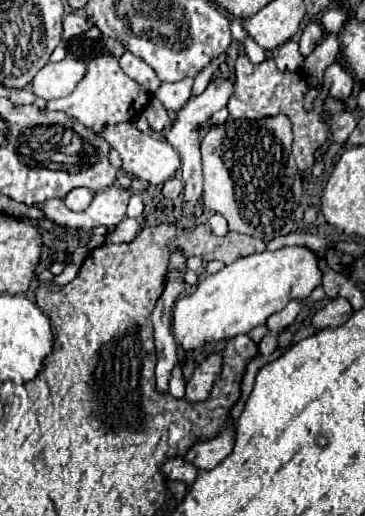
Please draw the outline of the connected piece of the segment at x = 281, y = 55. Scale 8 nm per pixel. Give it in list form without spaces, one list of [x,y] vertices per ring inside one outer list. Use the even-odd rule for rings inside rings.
[[[289,39],[287,43],[283,43],[281,47],[279,47],[279,51],[277,51],[277,55],[275,55],[275,63],[277,63],[277,67],[281,69],[281,71],[291,71],[291,73],[295,73],[295,71],[301,71],[303,69],[303,55],[299,53],[299,45],[297,45],[297,41],[293,41],[293,39]]]

